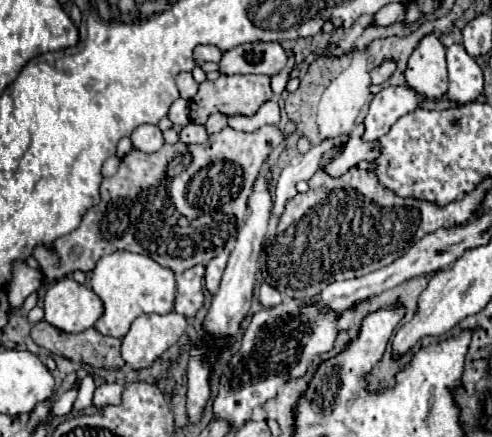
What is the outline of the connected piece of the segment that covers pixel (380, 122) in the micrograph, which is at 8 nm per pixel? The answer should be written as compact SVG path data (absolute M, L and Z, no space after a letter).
M387 86L379 90L365 116L363 140L373 142L379 136L387 134L389 128L405 114L419 109L419 96L409 86Z

